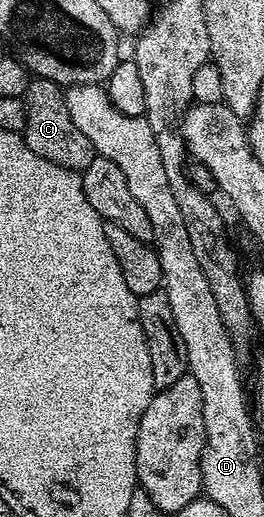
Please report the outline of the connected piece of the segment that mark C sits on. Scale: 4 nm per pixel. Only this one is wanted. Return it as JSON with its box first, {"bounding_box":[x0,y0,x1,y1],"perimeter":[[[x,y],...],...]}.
{"bounding_box":[22,78,94,173],"perimeter":[[[33,78],[22,96],[26,105],[26,125],[22,134],[28,148],[38,153],[38,157],[46,157],[46,161],[83,173],[94,158],[94,152],[90,141],[86,141],[86,136],[74,126],[74,120],[66,109],[64,93],[65,88],[54,81]]]}

